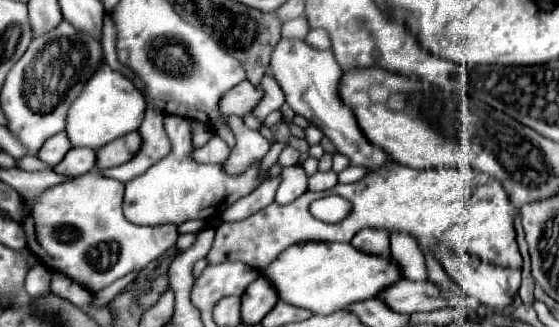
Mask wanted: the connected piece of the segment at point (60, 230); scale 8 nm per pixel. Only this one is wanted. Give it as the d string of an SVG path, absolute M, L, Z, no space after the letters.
M89 171L73 181L65 181L45 189L35 199L23 201L23 227L33 227L35 239L27 243L29 249L47 265L63 267L65 275L83 285L87 291L97 293L113 281L125 277L131 271L145 269L153 259L163 255L177 241L175 225L157 225L157 227L139 227L125 219L123 215L123 183L111 177L101 177L97 171Z

